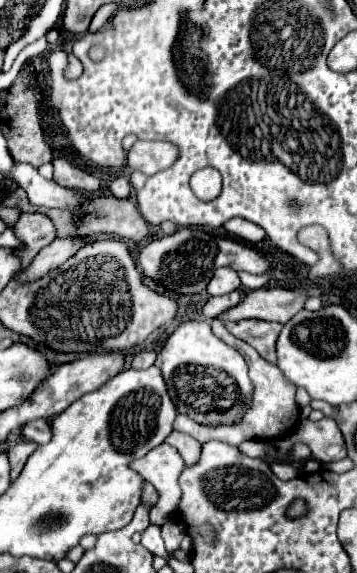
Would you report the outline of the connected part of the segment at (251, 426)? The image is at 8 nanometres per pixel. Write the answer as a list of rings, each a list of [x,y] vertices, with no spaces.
[[[212,320],[212,332],[214,336],[218,336],[222,342],[232,344],[244,358],[250,358],[250,378],[254,384],[254,396],[252,396],[252,404],[250,408],[244,412],[244,418],[240,424],[228,424],[228,426],[204,426],[204,424],[196,424],[194,420],[190,420],[184,414],[178,414],[174,420],[174,430],[178,432],[186,432],[190,436],[194,436],[198,442],[210,442],[210,440],[220,440],[226,444],[234,444],[238,446],[244,440],[276,440],[280,434],[284,436],[284,432],[288,432],[290,428],[294,428],[294,420],[298,422],[300,418],[300,410],[298,404],[294,400],[294,392],[296,386],[290,384],[286,380],[286,376],[282,374],[282,370],[270,362],[266,362],[250,344],[238,340],[236,336],[232,336],[226,328],[224,322],[220,320]]]

